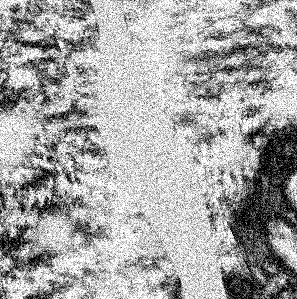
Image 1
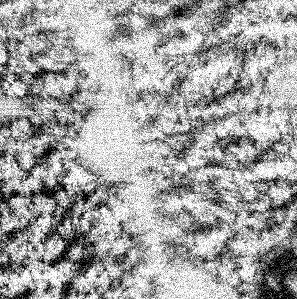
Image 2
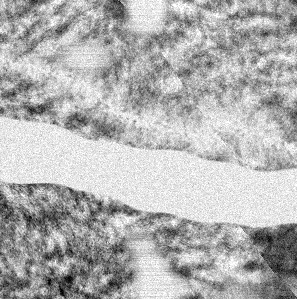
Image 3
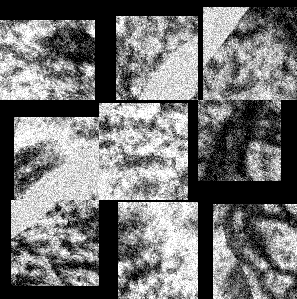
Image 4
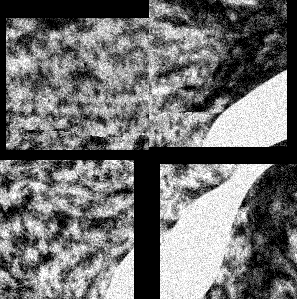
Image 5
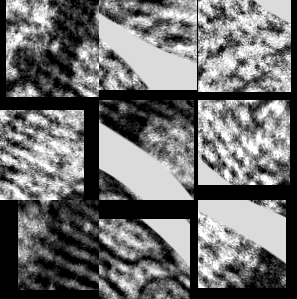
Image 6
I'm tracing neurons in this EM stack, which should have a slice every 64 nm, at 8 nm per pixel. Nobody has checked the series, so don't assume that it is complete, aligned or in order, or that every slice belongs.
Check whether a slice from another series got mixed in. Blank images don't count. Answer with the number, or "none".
none

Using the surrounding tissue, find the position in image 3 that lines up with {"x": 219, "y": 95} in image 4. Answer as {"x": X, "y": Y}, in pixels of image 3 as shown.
{"x": 231, "y": 77}

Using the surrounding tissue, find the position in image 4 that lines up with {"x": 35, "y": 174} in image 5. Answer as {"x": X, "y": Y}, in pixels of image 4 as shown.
{"x": 81, "y": 217}

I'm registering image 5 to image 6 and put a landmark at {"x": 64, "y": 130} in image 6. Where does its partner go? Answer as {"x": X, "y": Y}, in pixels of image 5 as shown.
{"x": 112, "y": 225}

